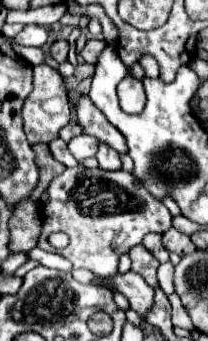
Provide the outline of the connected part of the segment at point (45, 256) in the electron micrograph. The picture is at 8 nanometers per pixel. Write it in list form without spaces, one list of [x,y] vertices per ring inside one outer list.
[[[34,247],[34,249],[28,253],[28,257],[40,261],[44,267],[66,272],[72,270],[72,264],[67,259],[64,259],[61,255],[56,255],[56,253],[42,251],[40,247]]]

